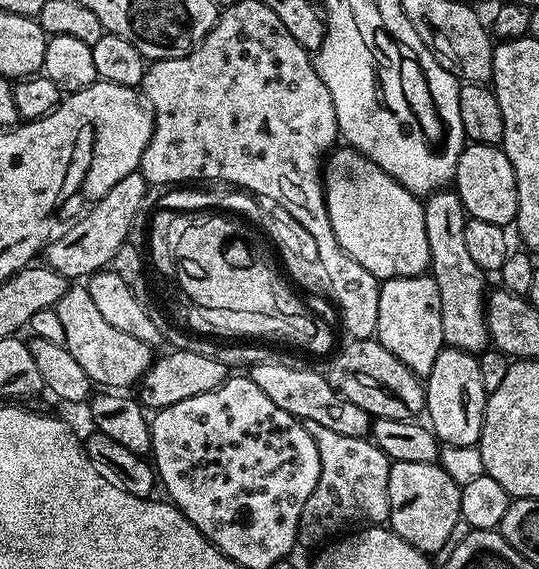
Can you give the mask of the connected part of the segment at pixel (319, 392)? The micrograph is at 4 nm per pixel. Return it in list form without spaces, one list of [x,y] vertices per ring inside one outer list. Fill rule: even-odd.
[[[255,365],[248,368],[248,377],[283,409],[283,413],[291,413],[302,421],[316,421],[317,424],[331,429],[335,433],[343,433],[343,437],[366,438],[371,431],[371,416],[359,405],[351,405],[343,396],[330,385],[328,378],[317,371],[312,371],[312,366],[303,369],[291,369],[287,365]]]

